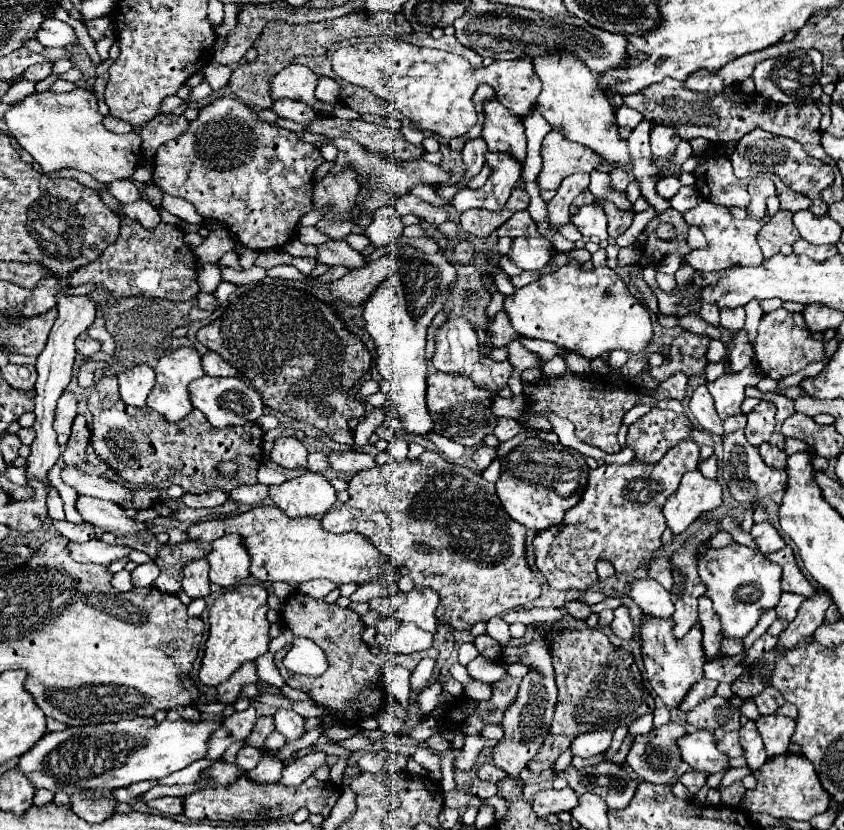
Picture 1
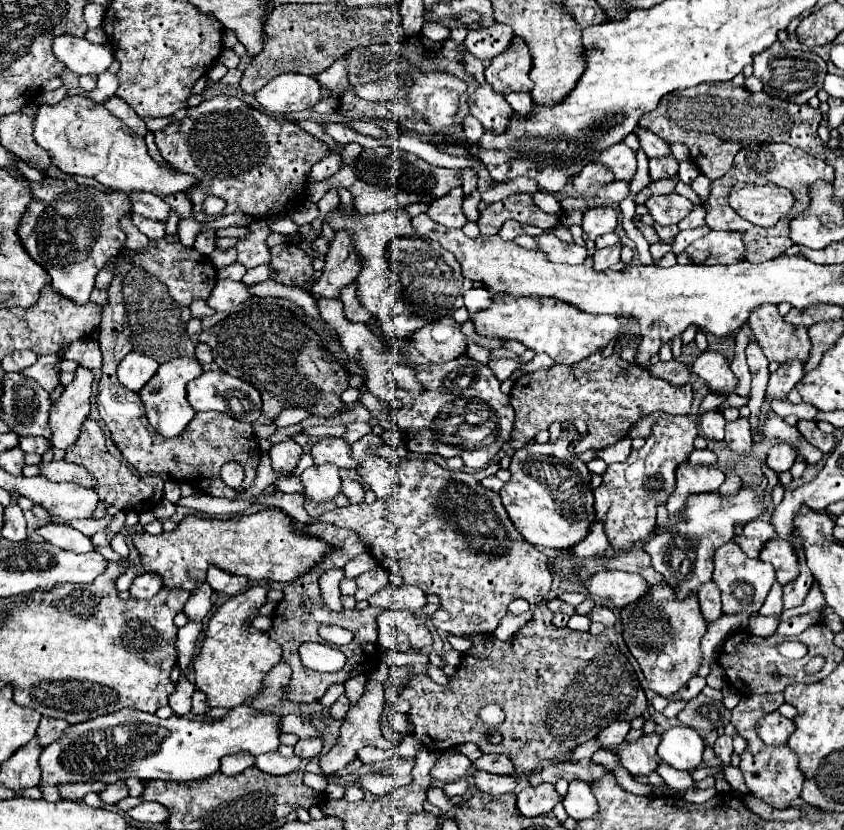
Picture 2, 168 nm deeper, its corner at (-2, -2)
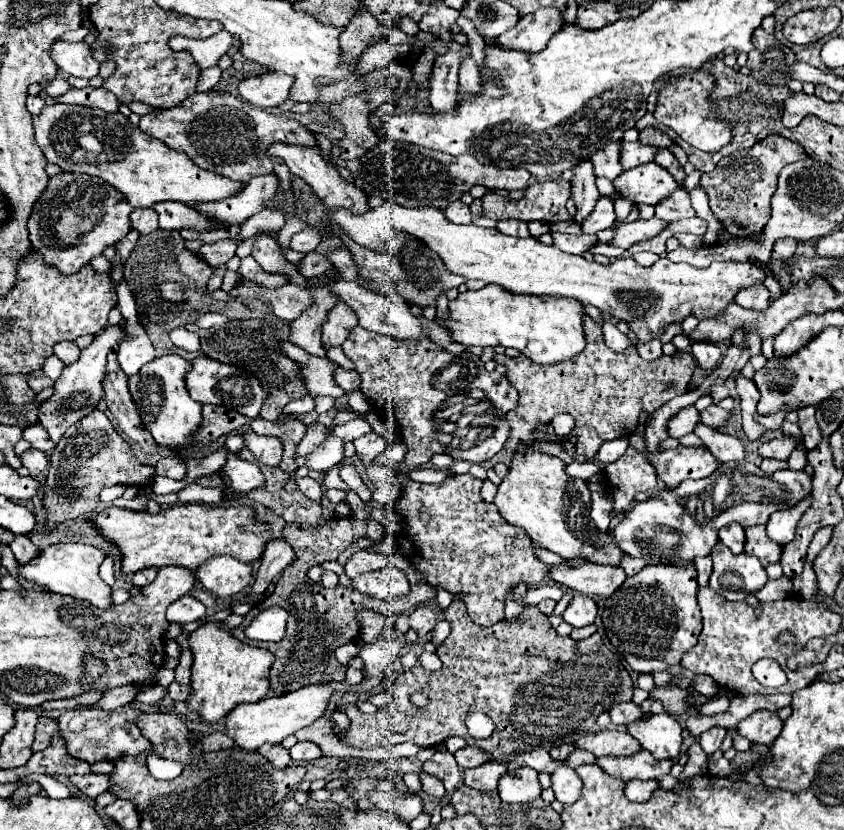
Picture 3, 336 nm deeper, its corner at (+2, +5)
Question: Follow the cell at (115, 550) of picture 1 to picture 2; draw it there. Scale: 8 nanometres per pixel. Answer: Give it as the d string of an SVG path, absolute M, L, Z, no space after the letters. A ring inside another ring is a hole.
M43 525L37 529L37 535L41 535L47 543L61 547L61 549L69 549L75 553L89 553L93 551L93 543L89 541L89 537L85 537L83 533L79 533L73 527L67 525Z

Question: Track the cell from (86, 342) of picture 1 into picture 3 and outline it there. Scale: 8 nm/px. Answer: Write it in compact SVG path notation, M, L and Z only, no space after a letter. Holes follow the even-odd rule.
M59 342L55 348L53 348L53 354L57 358L61 358L65 364L73 364L79 356L79 346L75 342Z

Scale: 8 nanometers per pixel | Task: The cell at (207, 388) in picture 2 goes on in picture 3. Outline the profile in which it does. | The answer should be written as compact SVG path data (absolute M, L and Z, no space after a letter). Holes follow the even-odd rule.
M201 356L201 358L193 360L191 364L193 364L193 368L185 376L185 380L187 380L189 396L193 400L197 400L201 404L219 404L219 406L225 406L225 408L233 408L235 412L239 412L247 418L259 416L259 408L261 408L267 392L261 388L257 378L253 378L247 372L241 372L239 368L233 368L229 364L209 360L207 356Z

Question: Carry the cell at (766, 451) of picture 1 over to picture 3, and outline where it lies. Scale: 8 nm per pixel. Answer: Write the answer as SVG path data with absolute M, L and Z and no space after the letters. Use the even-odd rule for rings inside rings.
M793 436L771 438L769 442L763 442L759 446L759 454L761 454L761 458L767 458L767 460L787 460L797 444L799 442Z

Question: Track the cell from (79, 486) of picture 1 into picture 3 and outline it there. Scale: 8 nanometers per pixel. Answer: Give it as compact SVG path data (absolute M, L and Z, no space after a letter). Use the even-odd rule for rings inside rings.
M27 450L23 456L21 456L21 462L23 466L29 470L31 476L39 476L45 472L45 454L39 452L39 450Z

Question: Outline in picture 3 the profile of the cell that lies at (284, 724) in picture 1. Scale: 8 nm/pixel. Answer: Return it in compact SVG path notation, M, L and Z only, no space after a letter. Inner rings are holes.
M297 742L289 752L291 758L297 762L309 762L321 756L321 748L315 742Z

